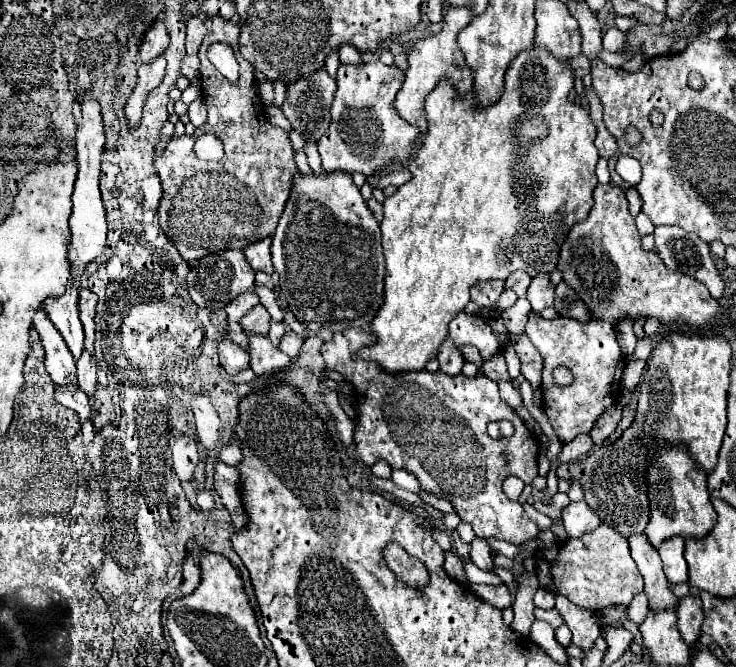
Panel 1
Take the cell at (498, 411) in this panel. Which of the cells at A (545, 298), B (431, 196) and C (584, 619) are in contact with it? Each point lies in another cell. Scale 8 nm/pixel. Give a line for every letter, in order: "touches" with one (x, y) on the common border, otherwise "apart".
A: apart
B: touches (377, 362)
C: apart

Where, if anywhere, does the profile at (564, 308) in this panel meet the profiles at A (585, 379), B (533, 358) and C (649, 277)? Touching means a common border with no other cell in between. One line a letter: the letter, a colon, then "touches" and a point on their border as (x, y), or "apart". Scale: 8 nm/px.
A: touches (575, 319)
B: apart
C: touches (579, 298)

